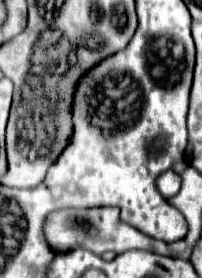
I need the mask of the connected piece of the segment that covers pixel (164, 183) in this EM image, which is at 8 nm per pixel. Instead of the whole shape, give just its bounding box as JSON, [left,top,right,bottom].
[157,171,181,199]

